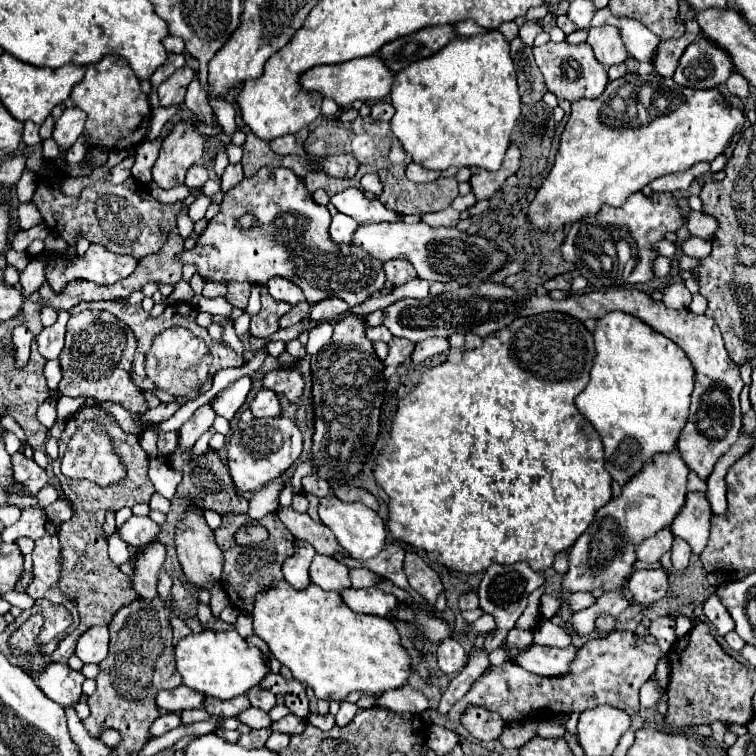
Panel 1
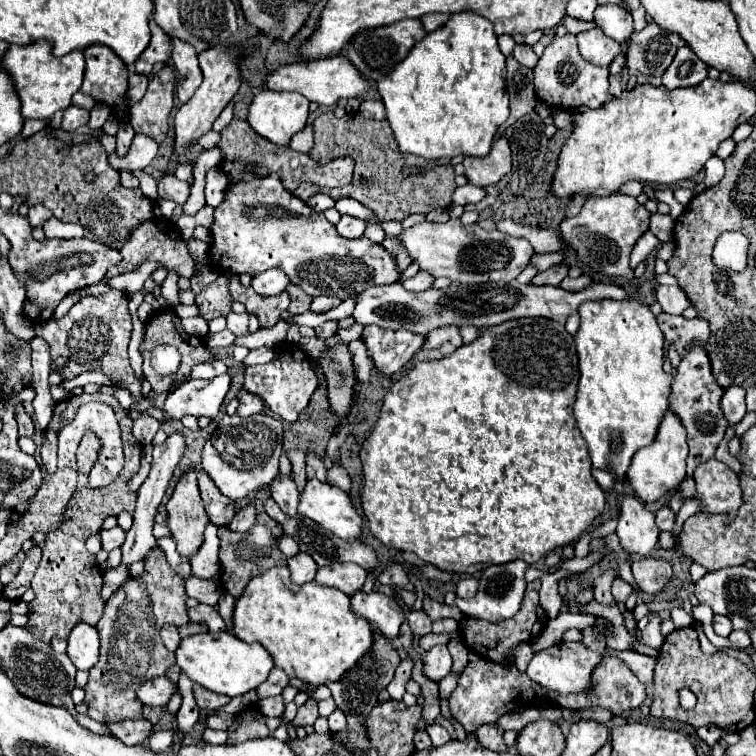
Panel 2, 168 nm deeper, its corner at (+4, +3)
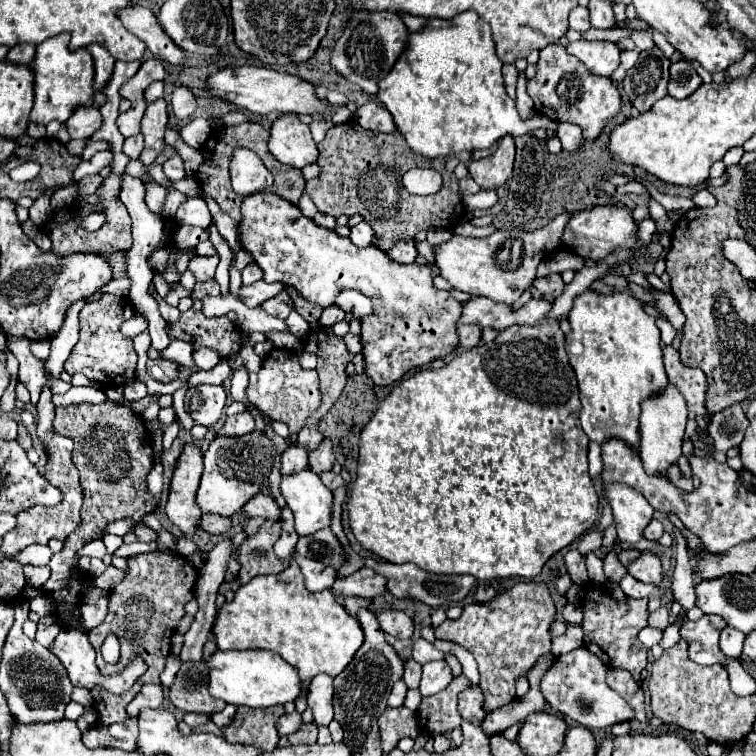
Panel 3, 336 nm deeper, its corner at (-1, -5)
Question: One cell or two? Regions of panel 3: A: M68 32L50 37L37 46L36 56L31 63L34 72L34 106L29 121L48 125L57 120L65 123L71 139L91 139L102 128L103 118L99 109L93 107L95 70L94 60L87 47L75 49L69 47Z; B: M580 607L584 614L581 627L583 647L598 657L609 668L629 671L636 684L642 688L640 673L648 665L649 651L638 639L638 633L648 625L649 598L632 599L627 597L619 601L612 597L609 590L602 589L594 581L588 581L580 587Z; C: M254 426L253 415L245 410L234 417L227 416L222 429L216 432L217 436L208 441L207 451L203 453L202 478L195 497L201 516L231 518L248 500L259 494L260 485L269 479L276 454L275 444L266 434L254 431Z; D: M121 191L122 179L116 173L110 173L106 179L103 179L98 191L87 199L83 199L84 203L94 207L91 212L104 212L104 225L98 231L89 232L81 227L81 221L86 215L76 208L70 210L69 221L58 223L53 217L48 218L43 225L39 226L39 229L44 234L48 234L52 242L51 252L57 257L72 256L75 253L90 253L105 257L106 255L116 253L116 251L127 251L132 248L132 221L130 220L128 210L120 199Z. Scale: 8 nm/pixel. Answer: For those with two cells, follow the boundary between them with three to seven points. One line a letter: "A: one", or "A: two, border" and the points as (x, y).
A: two, border (91, 106), (80, 106), (65, 122)
B: one
C: two, border (253, 431), (241, 436), (217, 436)
D: one

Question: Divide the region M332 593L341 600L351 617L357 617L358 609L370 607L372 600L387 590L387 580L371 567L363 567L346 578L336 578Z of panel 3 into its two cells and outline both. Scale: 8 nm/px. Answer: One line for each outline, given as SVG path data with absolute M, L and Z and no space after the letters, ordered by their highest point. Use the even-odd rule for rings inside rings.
M363 567L346 578L336 578L332 593L338 599L349 596L364 597L373 600L387 590L387 580L371 567Z
M349 596L341 599L342 606L351 617L357 617L358 609L362 609L362 607L370 607L371 603L372 600L364 597Z

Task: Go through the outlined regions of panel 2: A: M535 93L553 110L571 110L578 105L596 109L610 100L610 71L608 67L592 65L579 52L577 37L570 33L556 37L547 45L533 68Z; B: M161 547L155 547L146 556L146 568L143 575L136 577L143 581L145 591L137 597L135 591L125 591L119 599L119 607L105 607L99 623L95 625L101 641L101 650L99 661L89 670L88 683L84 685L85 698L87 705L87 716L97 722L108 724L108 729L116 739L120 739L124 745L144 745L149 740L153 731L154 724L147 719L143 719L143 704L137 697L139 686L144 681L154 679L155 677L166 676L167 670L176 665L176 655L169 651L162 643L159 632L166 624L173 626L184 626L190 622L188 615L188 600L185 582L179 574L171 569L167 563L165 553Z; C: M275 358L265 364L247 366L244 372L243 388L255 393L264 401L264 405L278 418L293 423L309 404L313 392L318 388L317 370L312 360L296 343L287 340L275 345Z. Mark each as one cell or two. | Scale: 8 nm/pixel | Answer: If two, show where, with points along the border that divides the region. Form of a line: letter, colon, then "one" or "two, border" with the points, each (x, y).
A: one
B: two, border (142, 718), (126, 718), (108, 724)
C: one

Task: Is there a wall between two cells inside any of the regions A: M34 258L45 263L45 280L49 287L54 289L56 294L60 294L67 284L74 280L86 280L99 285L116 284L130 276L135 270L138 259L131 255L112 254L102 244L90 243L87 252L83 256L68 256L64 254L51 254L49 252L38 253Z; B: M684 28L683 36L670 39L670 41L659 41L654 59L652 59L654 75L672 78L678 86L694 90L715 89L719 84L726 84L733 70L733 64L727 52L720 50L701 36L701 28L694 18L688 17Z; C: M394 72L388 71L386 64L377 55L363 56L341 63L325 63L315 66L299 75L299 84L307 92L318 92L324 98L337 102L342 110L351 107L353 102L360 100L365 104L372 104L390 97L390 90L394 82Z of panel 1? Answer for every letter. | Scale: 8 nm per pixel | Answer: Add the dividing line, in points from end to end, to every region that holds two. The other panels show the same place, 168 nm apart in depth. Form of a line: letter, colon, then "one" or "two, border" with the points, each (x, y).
A: one
B: two, border (700, 37), (680, 56), (672, 77)
C: one

